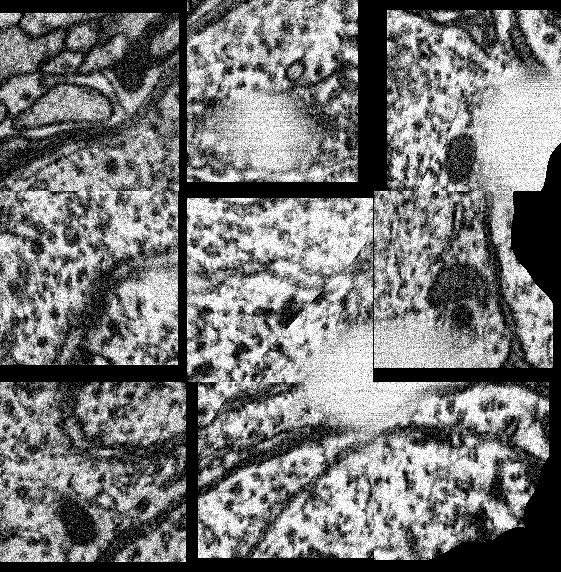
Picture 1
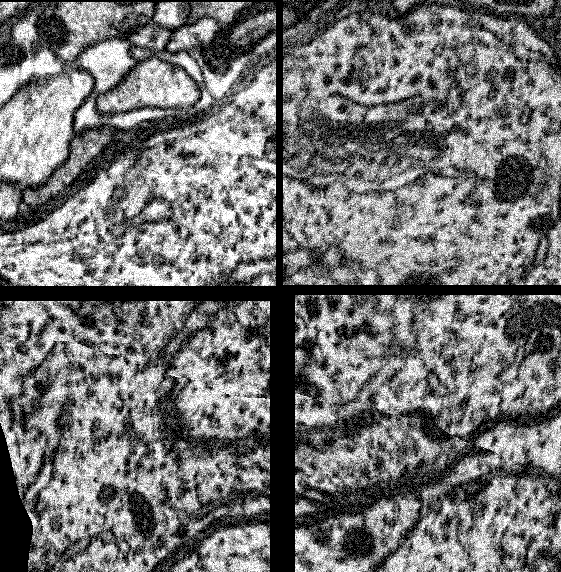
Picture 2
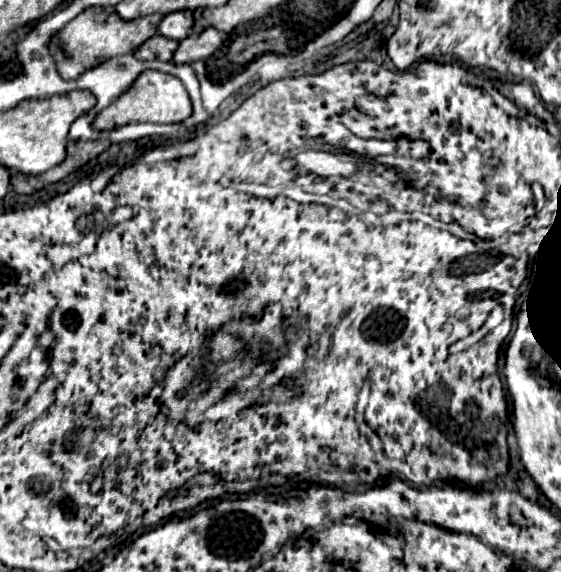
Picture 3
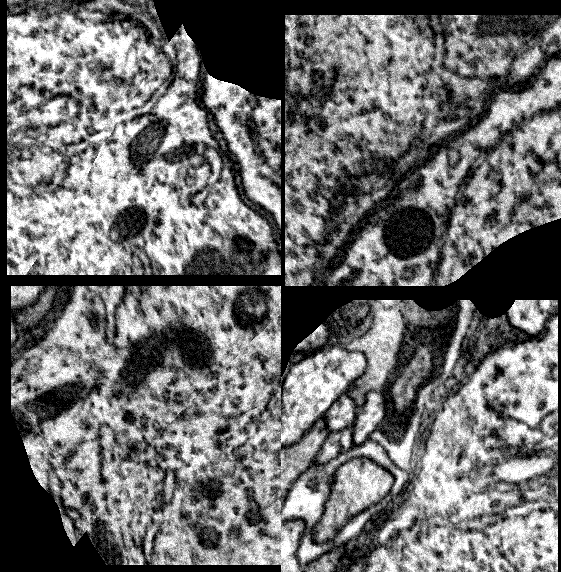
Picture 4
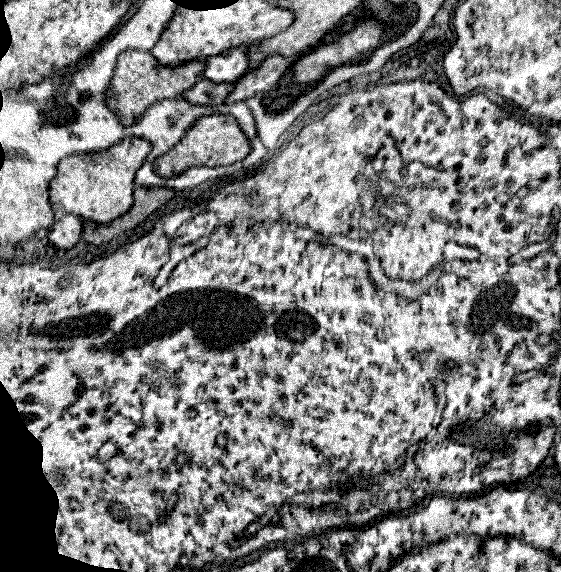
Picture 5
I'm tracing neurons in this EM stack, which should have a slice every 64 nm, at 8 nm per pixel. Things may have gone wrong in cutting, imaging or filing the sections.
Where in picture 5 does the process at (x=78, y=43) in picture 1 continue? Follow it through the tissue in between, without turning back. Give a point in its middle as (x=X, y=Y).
(x=230, y=66)

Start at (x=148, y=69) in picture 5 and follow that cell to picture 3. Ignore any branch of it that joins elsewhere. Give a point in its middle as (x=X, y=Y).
(x=98, y=34)

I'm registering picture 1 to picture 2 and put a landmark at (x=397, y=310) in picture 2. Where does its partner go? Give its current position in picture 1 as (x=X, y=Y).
(x=345, y=294)

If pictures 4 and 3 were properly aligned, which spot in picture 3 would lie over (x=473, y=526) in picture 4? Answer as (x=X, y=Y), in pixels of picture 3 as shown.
(x=247, y=196)

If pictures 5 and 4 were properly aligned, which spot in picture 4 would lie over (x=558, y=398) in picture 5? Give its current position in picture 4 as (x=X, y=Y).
(x=240, y=206)

